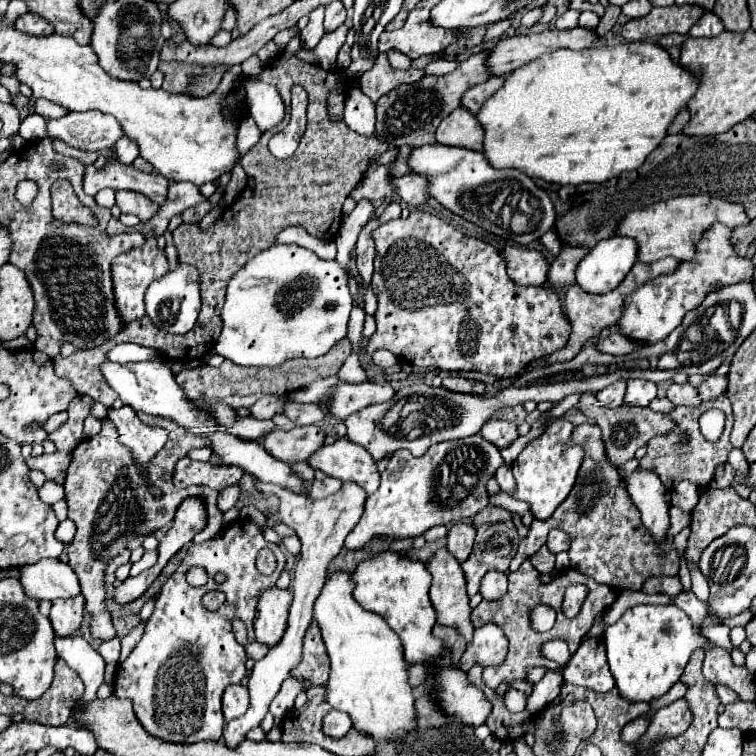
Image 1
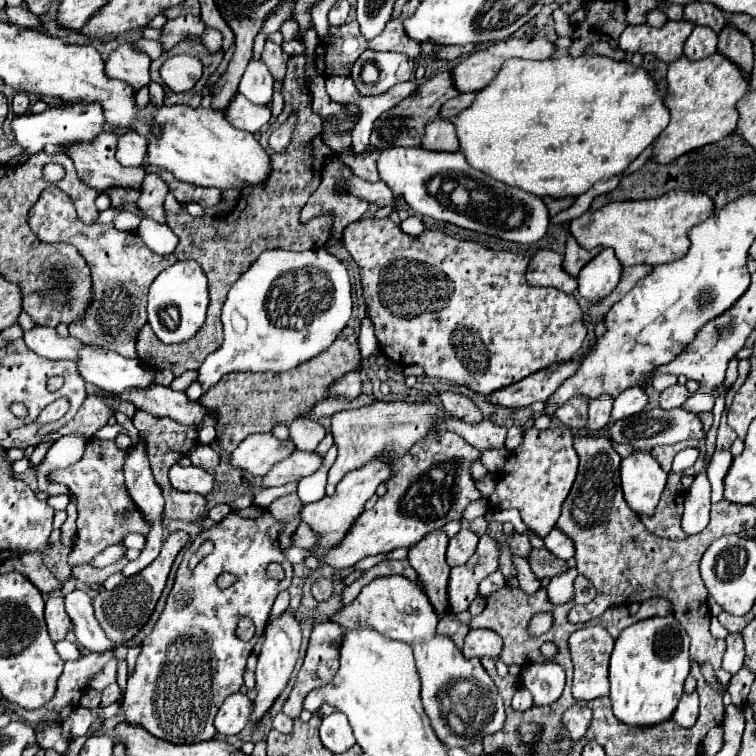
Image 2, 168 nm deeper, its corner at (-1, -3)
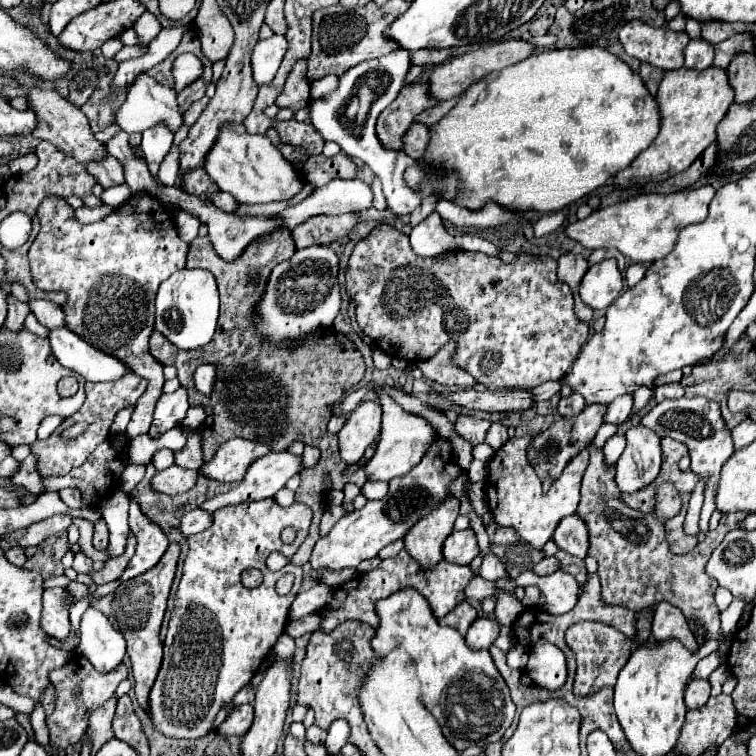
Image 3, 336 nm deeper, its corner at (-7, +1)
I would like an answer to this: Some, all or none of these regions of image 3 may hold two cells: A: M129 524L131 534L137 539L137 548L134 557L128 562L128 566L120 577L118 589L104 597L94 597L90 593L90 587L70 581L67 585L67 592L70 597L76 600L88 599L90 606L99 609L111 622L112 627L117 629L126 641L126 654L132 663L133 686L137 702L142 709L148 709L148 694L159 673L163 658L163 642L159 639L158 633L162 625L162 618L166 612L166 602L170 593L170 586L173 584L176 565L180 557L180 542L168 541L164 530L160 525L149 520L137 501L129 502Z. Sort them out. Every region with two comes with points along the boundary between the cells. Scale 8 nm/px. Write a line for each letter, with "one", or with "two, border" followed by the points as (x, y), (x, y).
A: two, border (170, 541), (156, 564), (148, 570), (121, 582)

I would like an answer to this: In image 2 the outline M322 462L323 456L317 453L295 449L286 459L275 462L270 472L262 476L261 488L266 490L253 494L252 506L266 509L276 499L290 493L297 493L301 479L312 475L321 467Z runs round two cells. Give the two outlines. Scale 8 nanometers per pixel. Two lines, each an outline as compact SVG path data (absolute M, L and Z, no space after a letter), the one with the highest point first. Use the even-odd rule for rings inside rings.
M295 449L286 459L275 462L270 472L262 476L261 488L280 487L292 481L300 482L319 469L322 462L323 456L317 453Z
M292 481L286 485L280 485L280 487L265 488L266 490L253 494L254 499L252 500L252 506L259 506L265 509L269 508L276 499L284 495L290 495L290 493L297 493L298 483L297 481Z

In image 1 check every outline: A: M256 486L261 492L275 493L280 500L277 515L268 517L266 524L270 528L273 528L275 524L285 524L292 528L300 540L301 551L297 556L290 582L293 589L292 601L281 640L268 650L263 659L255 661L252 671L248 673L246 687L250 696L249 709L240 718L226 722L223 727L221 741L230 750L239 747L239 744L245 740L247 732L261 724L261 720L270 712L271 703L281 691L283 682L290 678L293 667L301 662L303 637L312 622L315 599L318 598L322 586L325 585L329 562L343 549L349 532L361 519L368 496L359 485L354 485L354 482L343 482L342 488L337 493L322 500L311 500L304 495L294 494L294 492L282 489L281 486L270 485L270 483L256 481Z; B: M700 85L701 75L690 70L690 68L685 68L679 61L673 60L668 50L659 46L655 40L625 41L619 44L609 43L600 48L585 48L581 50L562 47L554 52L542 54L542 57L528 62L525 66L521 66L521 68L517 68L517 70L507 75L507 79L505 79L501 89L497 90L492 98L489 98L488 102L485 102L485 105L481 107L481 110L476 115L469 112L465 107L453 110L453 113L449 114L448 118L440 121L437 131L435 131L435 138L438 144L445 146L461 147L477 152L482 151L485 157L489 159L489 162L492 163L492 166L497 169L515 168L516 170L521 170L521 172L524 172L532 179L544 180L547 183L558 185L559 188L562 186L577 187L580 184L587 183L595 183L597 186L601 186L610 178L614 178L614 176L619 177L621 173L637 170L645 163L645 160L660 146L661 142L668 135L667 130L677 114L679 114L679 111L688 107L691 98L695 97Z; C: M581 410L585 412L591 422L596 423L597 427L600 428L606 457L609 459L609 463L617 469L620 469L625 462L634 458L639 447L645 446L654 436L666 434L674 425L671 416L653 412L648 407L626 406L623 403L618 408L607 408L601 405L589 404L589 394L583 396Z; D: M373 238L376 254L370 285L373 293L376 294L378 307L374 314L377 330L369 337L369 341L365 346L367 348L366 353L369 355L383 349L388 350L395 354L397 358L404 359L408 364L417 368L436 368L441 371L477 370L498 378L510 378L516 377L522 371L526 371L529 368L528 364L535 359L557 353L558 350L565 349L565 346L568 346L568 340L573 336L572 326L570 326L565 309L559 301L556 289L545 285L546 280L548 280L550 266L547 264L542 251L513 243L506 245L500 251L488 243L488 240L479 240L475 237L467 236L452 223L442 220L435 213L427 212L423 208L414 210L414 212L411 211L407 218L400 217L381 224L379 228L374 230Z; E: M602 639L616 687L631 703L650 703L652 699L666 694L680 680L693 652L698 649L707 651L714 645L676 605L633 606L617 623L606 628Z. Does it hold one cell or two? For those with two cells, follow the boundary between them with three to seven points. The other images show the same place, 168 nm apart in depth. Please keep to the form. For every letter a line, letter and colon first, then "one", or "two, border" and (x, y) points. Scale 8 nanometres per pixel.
A: one
B: two, border (476, 115), (476, 119), (484, 130), (482, 151)
C: one
D: two, border (500, 251), (499, 253), (505, 262), (506, 274), (517, 285), (544, 285)
E: one

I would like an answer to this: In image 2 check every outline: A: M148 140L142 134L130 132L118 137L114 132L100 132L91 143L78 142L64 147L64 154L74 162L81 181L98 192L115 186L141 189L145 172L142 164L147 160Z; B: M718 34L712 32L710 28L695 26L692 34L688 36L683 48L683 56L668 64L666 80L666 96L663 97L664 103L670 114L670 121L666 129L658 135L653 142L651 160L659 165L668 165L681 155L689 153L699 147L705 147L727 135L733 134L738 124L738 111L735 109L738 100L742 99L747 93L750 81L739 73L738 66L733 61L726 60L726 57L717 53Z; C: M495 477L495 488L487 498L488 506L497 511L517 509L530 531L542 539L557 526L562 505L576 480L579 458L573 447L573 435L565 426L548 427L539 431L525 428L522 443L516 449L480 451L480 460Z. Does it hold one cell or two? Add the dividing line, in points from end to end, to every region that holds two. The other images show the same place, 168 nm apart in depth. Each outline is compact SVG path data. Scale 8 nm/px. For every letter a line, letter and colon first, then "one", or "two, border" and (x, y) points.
A: two, border (119, 137), (116, 141), (114, 157), (125, 166), (141, 166)
B: two, border (716, 53), (714, 52), (710, 56), (699, 60), (691, 60), (685, 55), (683, 56)
C: two, border (509, 451), (502, 464), (495, 477)

